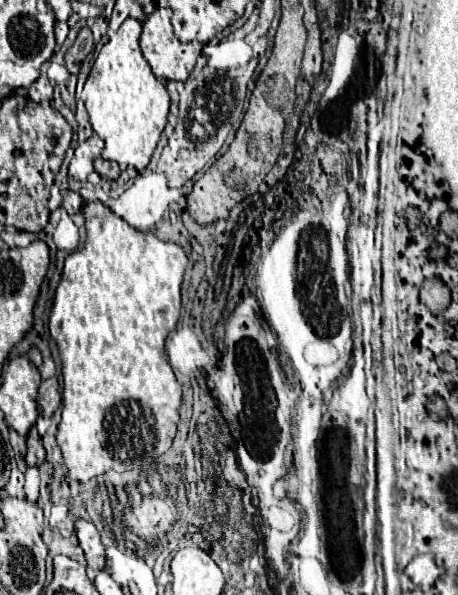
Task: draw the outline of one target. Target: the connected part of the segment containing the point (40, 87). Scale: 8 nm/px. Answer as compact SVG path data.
M46 61L42 67L40 67L40 77L28 87L28 95L32 101L36 103L50 103L50 97L52 97L52 85L46 77L46 71L50 67L50 61Z

